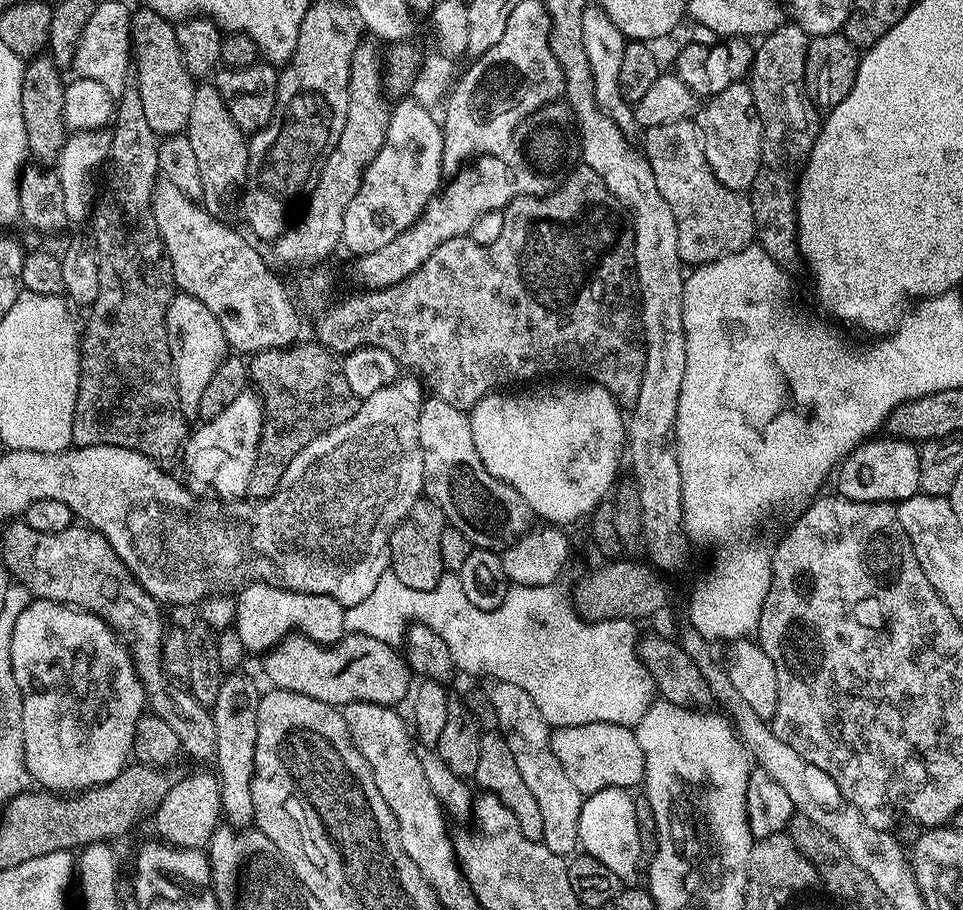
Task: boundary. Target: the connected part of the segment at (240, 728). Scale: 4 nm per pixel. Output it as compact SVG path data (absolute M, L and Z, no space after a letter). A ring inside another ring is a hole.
M244 674L224 676L222 686L218 690L218 698L210 711L216 731L214 772L220 782L222 816L232 828L248 830L253 827L252 819L258 816L258 810L254 806L252 785L257 775L254 766L254 750L258 742L258 706L262 692L261 689L256 689L246 677L240 675Z

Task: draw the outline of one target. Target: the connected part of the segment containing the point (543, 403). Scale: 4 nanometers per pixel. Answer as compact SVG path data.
M589 383L588 388L567 388L564 384L556 384L553 388L540 388L537 392L520 392L524 390L493 390L488 395L482 397L470 410L472 421L472 433L474 434L474 446L478 446L478 458L482 458L482 466L494 478L514 486L522 498L526 498L526 506L530 506L533 517L542 519L552 526L565 526L572 524L575 520L591 517L596 507L601 504L609 495L612 483L616 480L616 475L620 472L620 460L626 456L626 420L622 415L622 409L617 404L616 399L607 392L600 384Z

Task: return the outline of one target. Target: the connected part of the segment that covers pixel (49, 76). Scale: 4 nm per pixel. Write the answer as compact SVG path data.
M41 54L24 65L22 122L26 122L28 155L40 166L56 165L62 154L62 146L70 135L70 129L64 120L64 111L62 110L65 81L60 80L60 76L62 76L61 69L56 67L56 63L48 54Z

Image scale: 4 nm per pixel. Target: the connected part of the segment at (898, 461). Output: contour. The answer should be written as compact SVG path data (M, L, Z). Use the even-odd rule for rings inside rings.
M869 438L864 441L863 444L859 444L859 446L851 452L844 460L840 461L838 465L838 471L834 476L834 484L836 480L836 488L835 491L839 493L841 496L845 496L848 500L857 500L858 502L874 502L875 504L887 504L889 502L899 502L901 500L905 500L906 498L910 498L911 496L917 495L920 492L920 479L918 478L918 458L920 457L919 447L913 441L910 440L902 440L899 438L883 438L884 440L880 440L881 438Z

